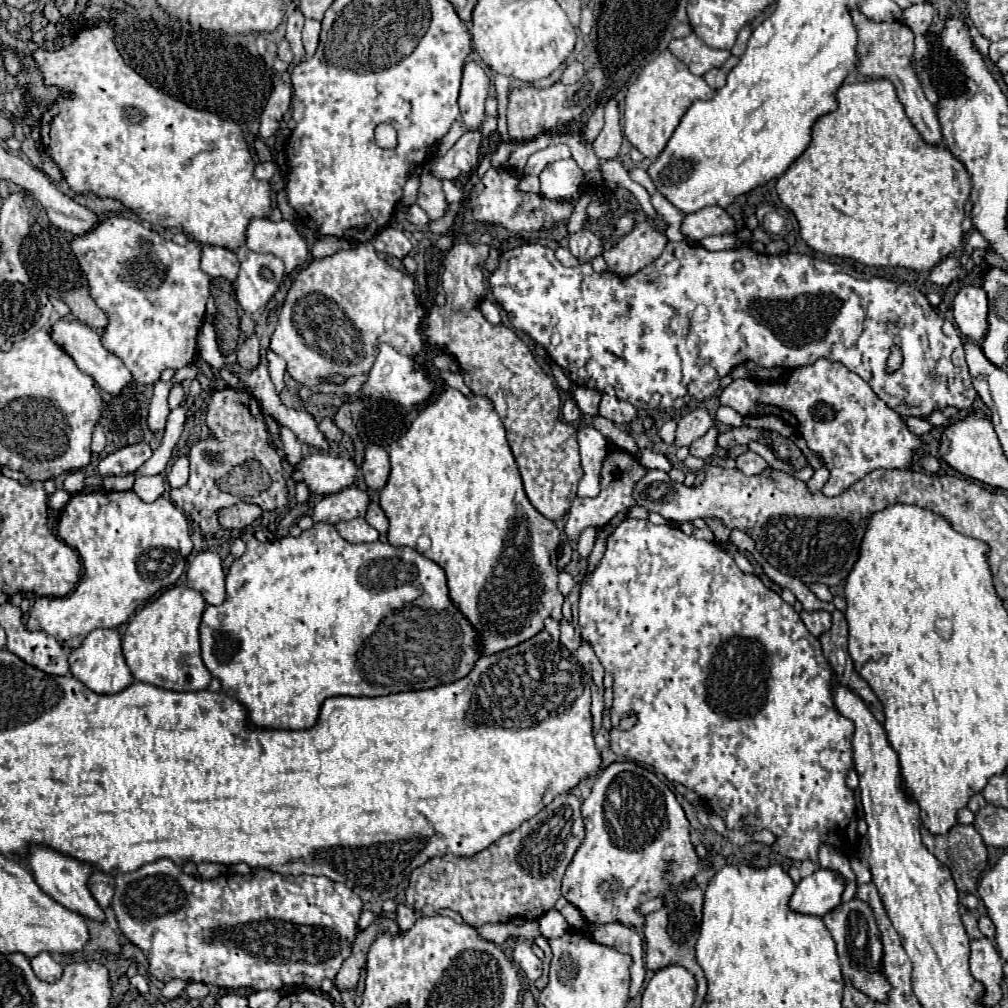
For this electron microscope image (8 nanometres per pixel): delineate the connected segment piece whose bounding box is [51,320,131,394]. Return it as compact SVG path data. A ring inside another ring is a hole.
M55 320L51 324L51 338L57 346L61 346L73 358L73 362L83 374L95 380L95 384L101 390L109 394L117 394L121 392L121 388L125 388L131 382L129 368L125 368L125 364L121 364L121 360L117 360L117 356L113 356L111 352L105 352L99 334L91 330L87 324L81 324L79 320Z

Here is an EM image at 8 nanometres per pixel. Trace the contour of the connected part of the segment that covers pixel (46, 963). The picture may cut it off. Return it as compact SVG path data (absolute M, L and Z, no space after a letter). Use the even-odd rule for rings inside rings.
M39 952L39 954L33 956L29 962L31 962L31 968L33 968L33 972L35 972L35 976L37 976L39 980L43 980L43 982L57 982L57 980L61 978L63 968L61 968L59 962L55 962L55 960L51 958L51 954Z

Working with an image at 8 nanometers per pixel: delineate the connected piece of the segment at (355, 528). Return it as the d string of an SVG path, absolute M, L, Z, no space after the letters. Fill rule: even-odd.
M355 518L349 522L339 522L337 532L347 540L347 542L375 542L377 540L377 530L367 524L365 518Z

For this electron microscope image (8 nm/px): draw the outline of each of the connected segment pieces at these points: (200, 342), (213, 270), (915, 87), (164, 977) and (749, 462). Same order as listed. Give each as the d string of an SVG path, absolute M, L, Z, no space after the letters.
M209 320L203 322L201 330L199 330L199 336L197 336L197 352L199 356L213 368L223 368L223 370L229 370L227 364L225 364L225 358L221 356L219 348L217 348L217 336L215 336L215 328Z
M203 246L201 248L201 270L207 272L213 278L227 278L233 282L237 278L237 268L239 260L237 256L221 246Z
M851 10L853 24L859 34L859 44L857 44L857 70L863 76L869 78L889 78L895 88L901 104L905 106L907 116L915 124L915 128L921 132L923 140L929 144L943 144L941 140L941 126L935 114L935 106L925 98L921 82L913 70L913 32L907 24L893 20L893 22L873 22L865 18L859 10Z
M163 858L135 872L115 876L111 908L123 936L145 954L149 974L161 982L181 978L227 990L279 990L283 986L319 990L323 978L333 980L351 954L351 946L359 934L357 922L363 912L363 902L351 888L327 876L301 874L293 880L279 872L259 868L259 872L249 878L241 874L221 874L211 880L201 880L187 876L181 866Z
M745 452L737 458L737 468L745 474L761 474L767 468L767 462L755 452Z

